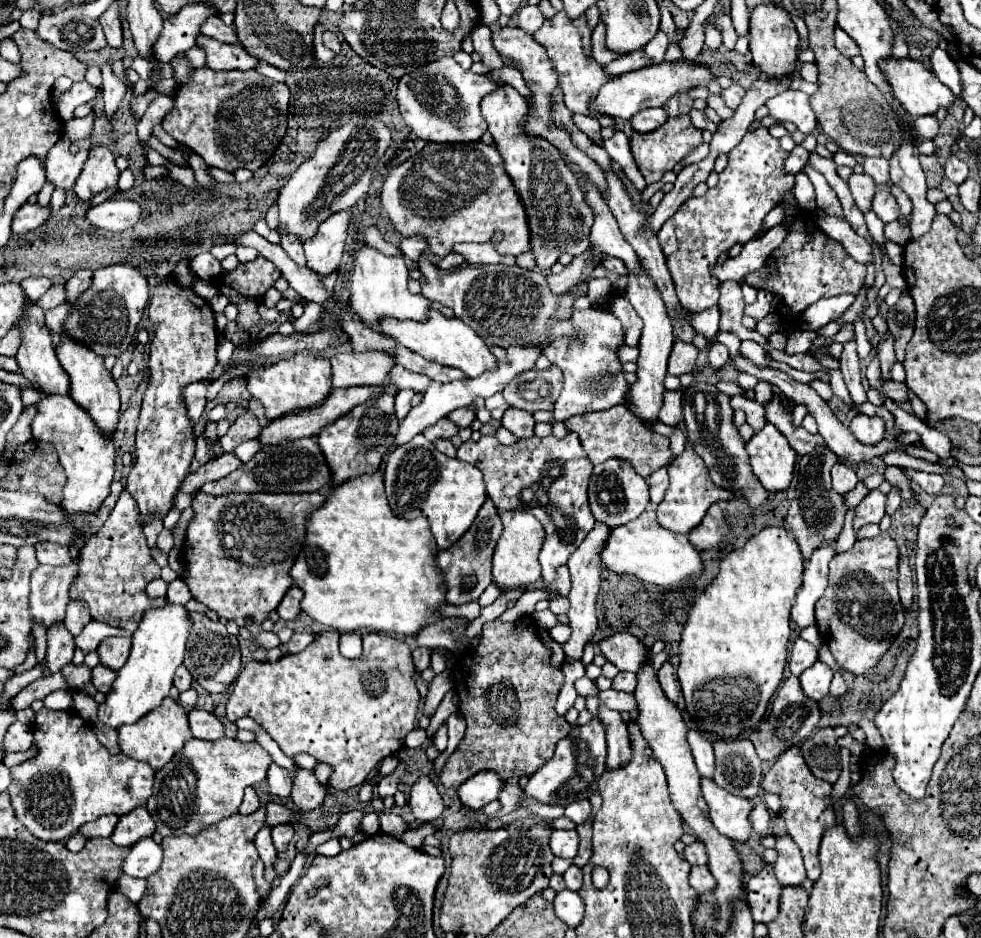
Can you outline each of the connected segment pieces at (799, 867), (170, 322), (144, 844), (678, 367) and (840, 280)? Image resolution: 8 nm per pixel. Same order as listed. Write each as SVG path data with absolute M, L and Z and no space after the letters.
M780 832L776 834L776 852L778 858L772 864L774 866L774 876L782 886L800 886L802 880L806 878L806 870L802 864L800 848L796 848L796 842L786 834Z
M166 276L156 290L152 290L152 298L148 304L148 318L152 324L152 340L150 340L150 382L144 394L142 410L140 410L140 422L138 422L138 432L136 432L136 460L130 466L128 478L126 478L126 490L132 494L132 498L138 504L138 524L146 524L150 516L160 516L164 518L170 508L172 500L176 496L178 486L182 484L184 476L190 470L190 462L194 456L194 430L190 428L186 404L182 400L182 388L188 386L190 382L200 382L218 364L216 360L216 346L218 346L218 336L216 336L216 326L214 326L214 312L206 300L202 300L194 290L188 292L186 288L180 288L172 276Z
M142 838L134 844L124 858L124 874L136 878L148 878L160 868L162 864L162 846L156 844L152 838Z
M676 340L672 354L670 354L670 360L668 360L668 374L680 376L680 374L692 372L696 366L696 358L698 358L696 346L682 342L682 340Z
M804 212L804 216L796 216L796 220L792 220L792 232L788 232L784 244L780 244L780 248L772 252L770 258L776 258L774 268L764 266L756 272L750 272L748 276L744 276L744 282L756 290L768 290L774 296L778 296L780 304L786 306L792 316L800 316L810 304L814 304L820 298L846 292L856 296L866 276L866 266L854 262L844 250L844 246L832 240L818 226L816 212Z

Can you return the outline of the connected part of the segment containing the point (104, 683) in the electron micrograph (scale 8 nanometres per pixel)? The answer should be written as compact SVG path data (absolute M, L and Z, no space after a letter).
M98 664L94 670L92 670L92 684L96 686L96 690L98 692L108 692L110 690L110 686L112 686L112 682L116 680L116 672L112 672L110 668L104 668L102 664Z

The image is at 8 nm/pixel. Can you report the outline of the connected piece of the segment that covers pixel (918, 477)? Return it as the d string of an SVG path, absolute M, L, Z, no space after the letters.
M906 468L902 470L910 480L914 480L924 492L936 496L942 492L942 486L944 486L944 478L938 476L938 474L926 474L926 472L918 472L918 470L912 470L912 468Z

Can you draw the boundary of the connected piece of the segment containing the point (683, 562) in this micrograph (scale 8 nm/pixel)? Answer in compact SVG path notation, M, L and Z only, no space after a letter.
M652 506L636 520L612 528L604 544L604 550L600 552L600 560L614 574L636 576L646 584L660 586L676 584L682 578L702 572L702 560L698 550L690 544L690 540L684 534L676 534L672 530L662 528L656 520L656 510Z

